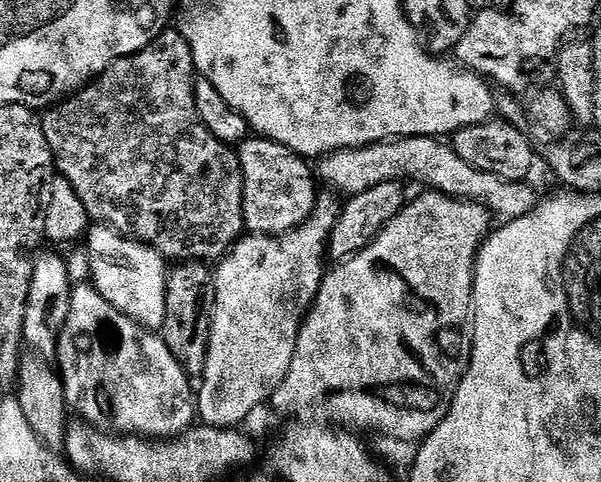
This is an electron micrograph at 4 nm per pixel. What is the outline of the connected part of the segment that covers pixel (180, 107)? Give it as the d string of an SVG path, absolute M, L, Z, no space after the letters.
M170 27L138 53L112 61L84 87L46 108L41 117L56 172L75 187L90 218L151 246L169 263L220 262L246 232L241 164L236 152L215 139L199 119L194 80L191 47L180 29Z

